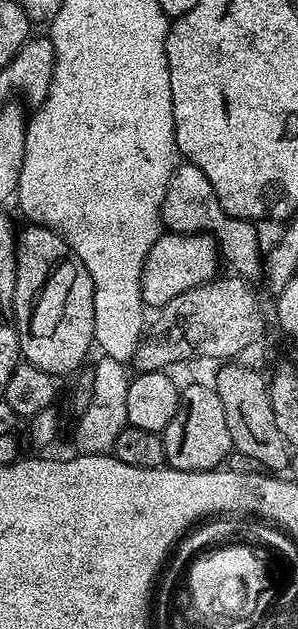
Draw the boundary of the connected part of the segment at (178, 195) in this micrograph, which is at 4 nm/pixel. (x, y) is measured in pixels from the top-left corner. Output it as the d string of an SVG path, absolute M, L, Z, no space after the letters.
M182 162L176 168L175 174L167 183L167 191L165 193L165 201L163 202L161 213L163 227L172 234L176 235L193 235L193 234L209 234L217 242L224 264L229 265L228 269L232 274L242 277L244 280L255 281L255 278L261 277L264 272L264 254L263 246L261 247L261 239L256 229L258 227L252 220L234 219L222 205L220 199L213 190L213 185L209 183L209 179L205 173L201 172L197 166L192 163Z

